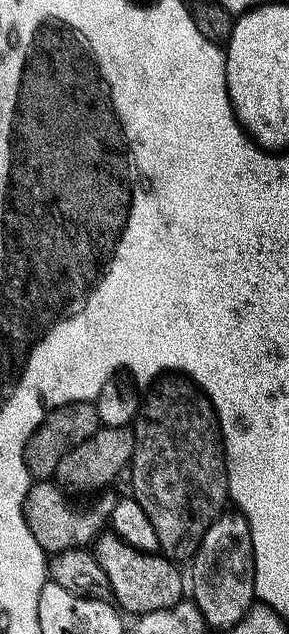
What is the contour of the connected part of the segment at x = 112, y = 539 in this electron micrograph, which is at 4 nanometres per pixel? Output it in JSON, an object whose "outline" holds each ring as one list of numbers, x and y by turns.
{"outline":[[114,532,105,533,95,543,94,553,98,564,106,572,111,597,125,615,139,616,150,612,162,612,185,601,186,578,180,575,181,567,172,559,156,552,134,548,128,542,123,542]]}

